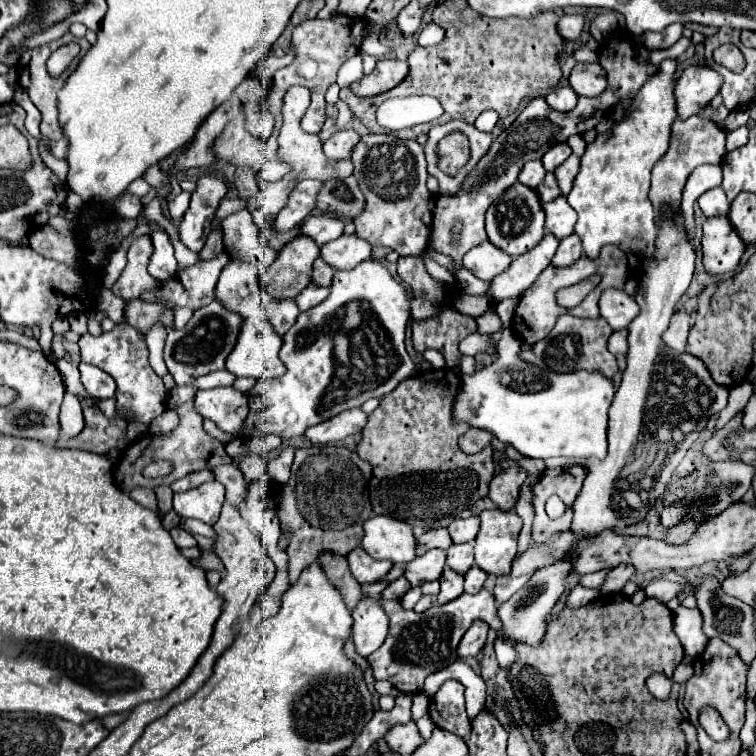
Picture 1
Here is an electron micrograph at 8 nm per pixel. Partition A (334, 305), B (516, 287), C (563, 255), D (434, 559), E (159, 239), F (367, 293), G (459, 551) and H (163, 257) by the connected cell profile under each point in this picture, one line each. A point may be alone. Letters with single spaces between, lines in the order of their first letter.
A F
B
C
D
E H
G

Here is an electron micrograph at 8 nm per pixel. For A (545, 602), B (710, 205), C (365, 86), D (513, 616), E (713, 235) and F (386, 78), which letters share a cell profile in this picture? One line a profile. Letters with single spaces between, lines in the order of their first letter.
A D
B
C F
E

